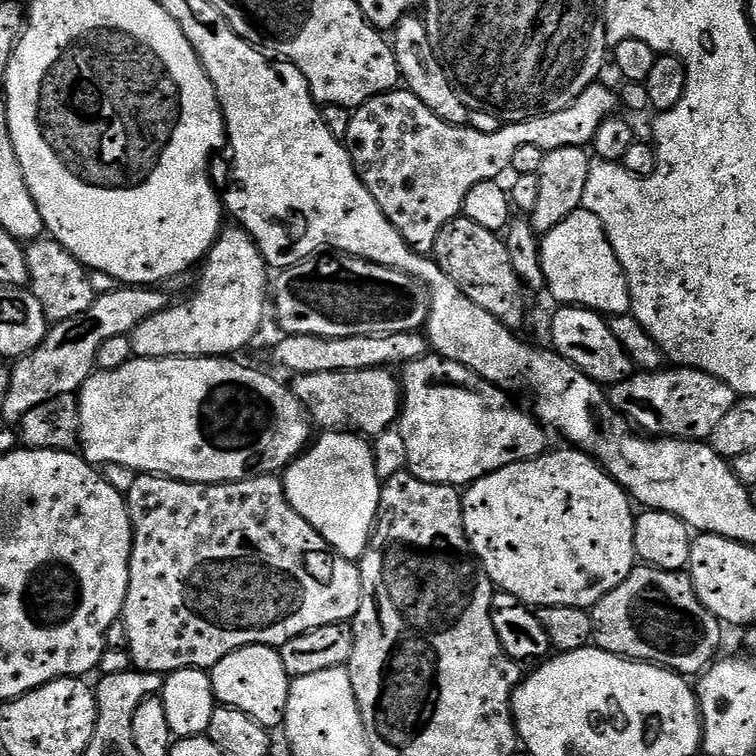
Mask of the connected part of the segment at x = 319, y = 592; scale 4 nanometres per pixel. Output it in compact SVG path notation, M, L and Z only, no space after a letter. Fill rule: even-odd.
M145 474L137 475L135 479L126 488L134 539L130 554L130 582L122 613L124 633L128 639L126 651L132 656L133 669L161 674L187 668L211 670L215 664L222 662L222 658L226 658L226 654L239 648L265 644L268 648L279 649L281 644L290 642L290 638L298 634L306 634L322 626L351 622L358 614L362 594L359 567L334 551L326 538L322 538L322 534L318 534L318 530L314 530L314 526L310 526L310 522L306 522L294 506L290 506L288 495L284 493L284 481L279 475L252 476L222 484L191 484L190 481L172 480L168 476Z

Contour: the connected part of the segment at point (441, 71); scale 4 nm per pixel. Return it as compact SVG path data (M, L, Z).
M416 14L403 16L394 29L394 35L396 35L396 40L394 39L396 61L407 91L414 93L422 102L426 102L426 106L430 106L430 110L434 110L438 118L451 124L467 125L470 120L470 109L464 105L455 86L452 85L448 72L434 55L434 46L430 46L430 38L426 34L423 19Z

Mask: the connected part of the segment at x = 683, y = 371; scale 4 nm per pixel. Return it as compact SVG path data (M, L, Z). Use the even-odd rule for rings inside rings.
M668 366L659 372L637 371L629 380L611 385L612 407L641 433L673 440L707 441L738 399L734 389L697 368Z

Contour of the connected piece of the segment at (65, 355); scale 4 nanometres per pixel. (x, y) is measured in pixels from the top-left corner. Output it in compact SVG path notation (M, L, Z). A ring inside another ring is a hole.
M116 286L113 292L101 291L86 314L73 320L55 321L44 341L11 365L10 386L2 402L4 416L9 420L7 423L19 425L28 411L34 410L34 406L42 406L42 402L50 402L50 398L79 393L83 383L97 371L96 359L102 342L131 336L139 324L146 322L146 318L154 318L154 314L169 308L170 299L160 291L164 290L156 286Z

